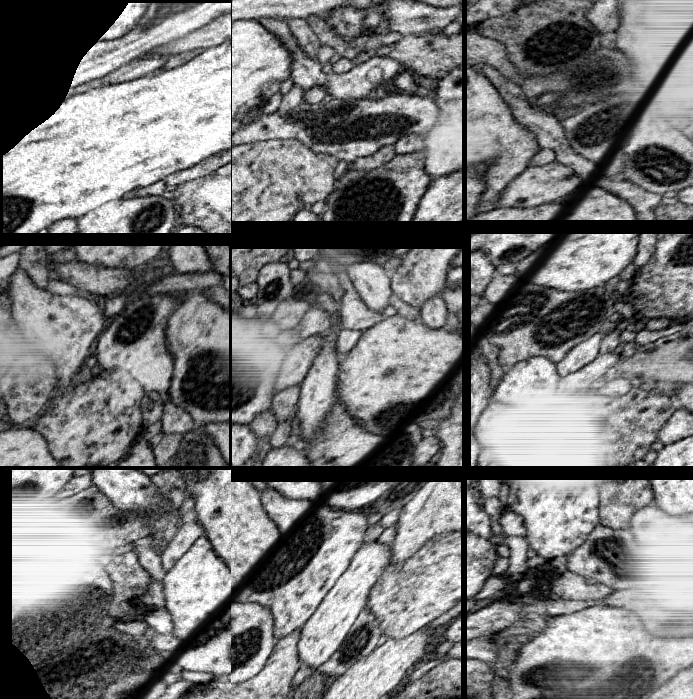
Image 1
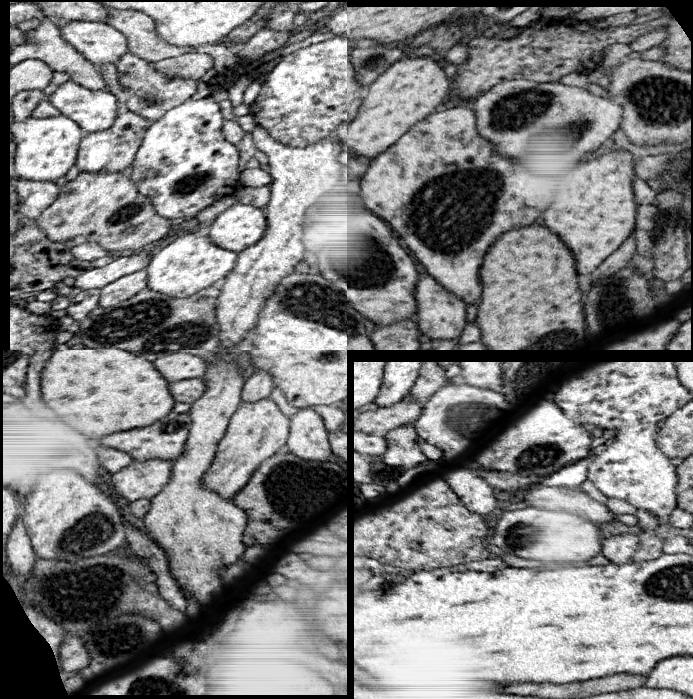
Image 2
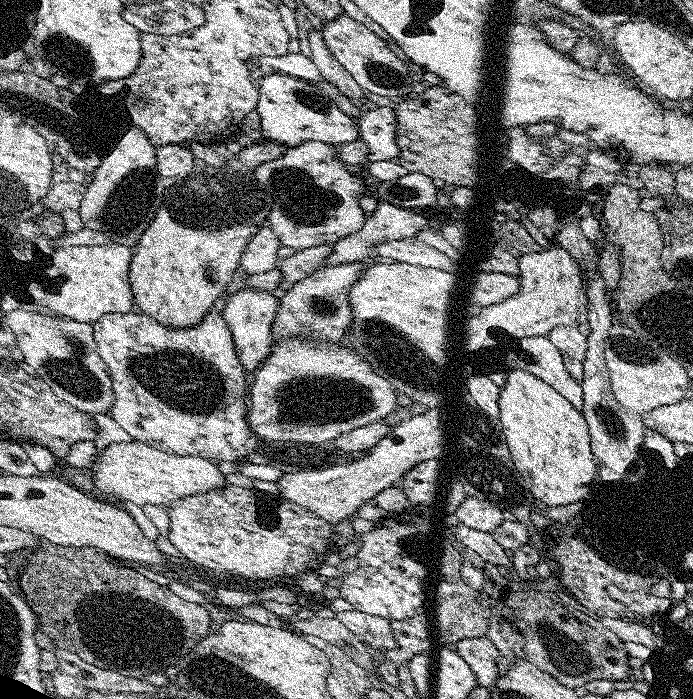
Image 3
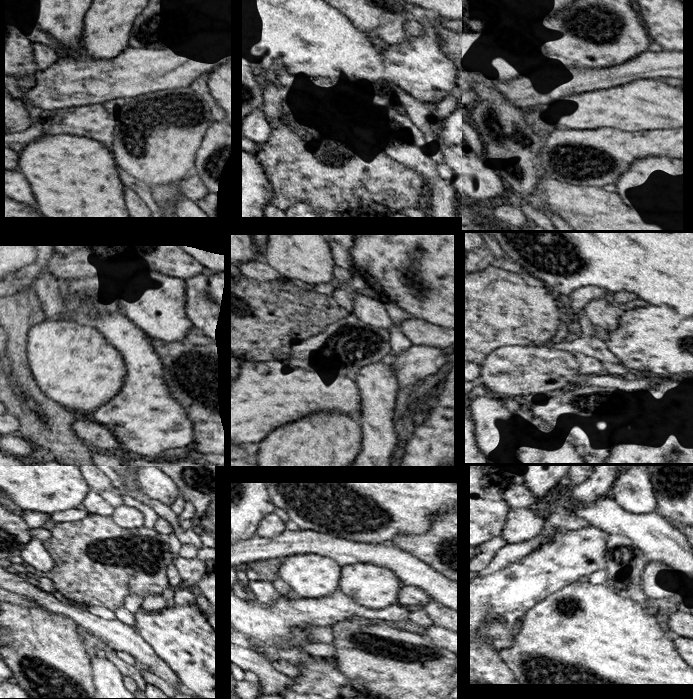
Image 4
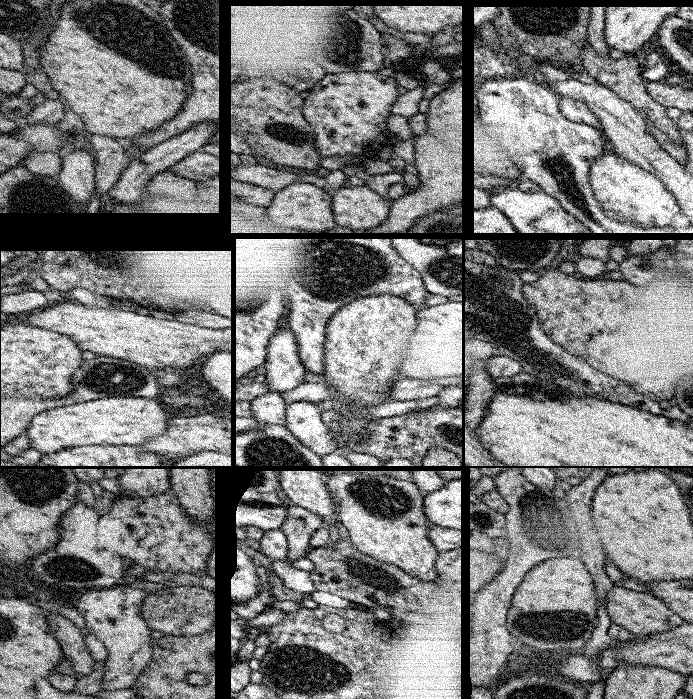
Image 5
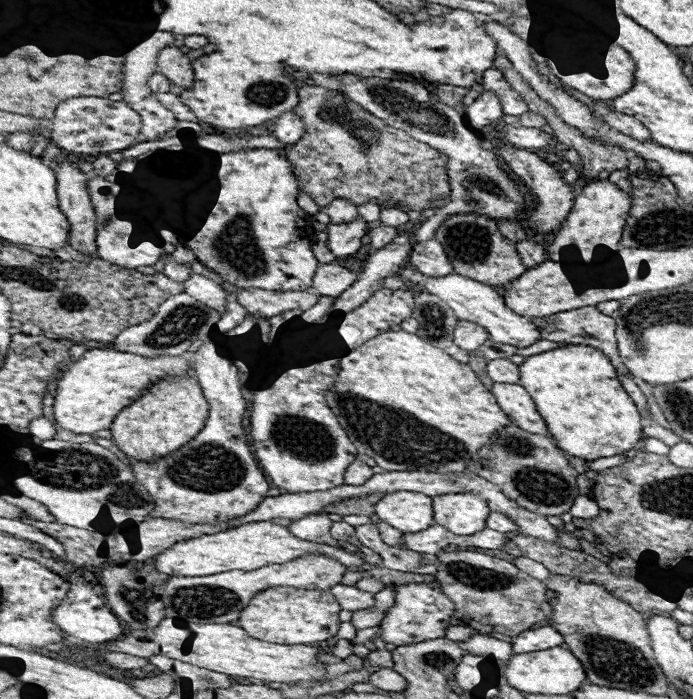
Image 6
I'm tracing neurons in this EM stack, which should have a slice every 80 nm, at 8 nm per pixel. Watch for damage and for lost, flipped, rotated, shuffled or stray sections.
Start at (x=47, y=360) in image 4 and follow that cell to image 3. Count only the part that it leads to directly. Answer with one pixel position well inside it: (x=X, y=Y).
(x=662, y=60)

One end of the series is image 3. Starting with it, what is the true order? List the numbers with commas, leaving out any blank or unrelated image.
3, 2, 1, 5, 6, 4

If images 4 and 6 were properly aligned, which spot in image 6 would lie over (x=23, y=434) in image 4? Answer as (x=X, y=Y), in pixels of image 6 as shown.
(x=551, y=126)

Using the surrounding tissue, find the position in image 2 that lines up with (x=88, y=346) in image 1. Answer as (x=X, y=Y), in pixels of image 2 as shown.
(x=606, y=452)

